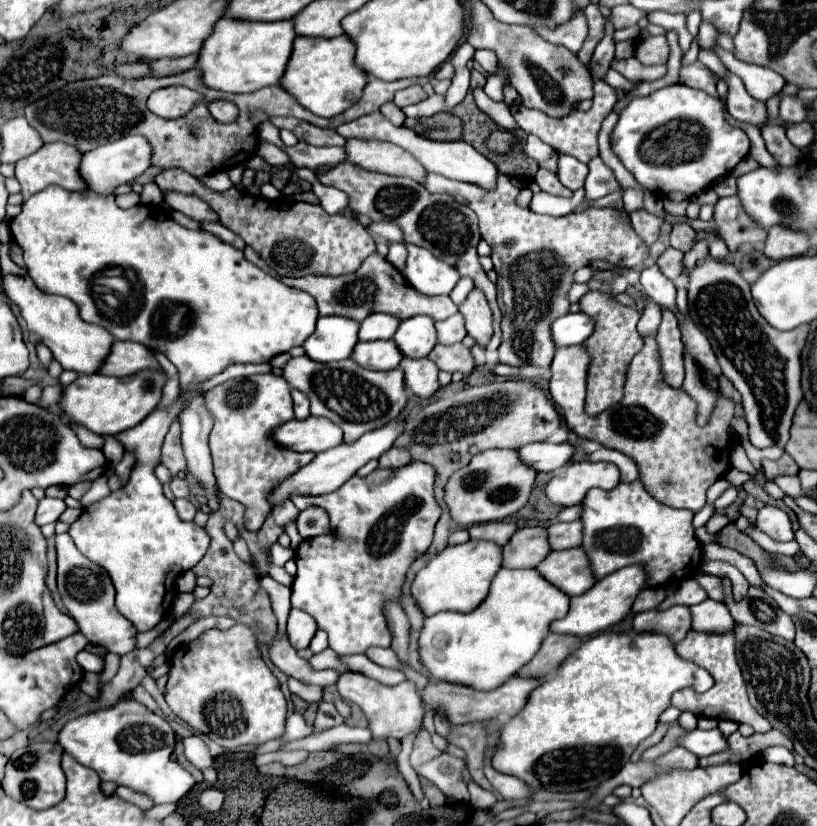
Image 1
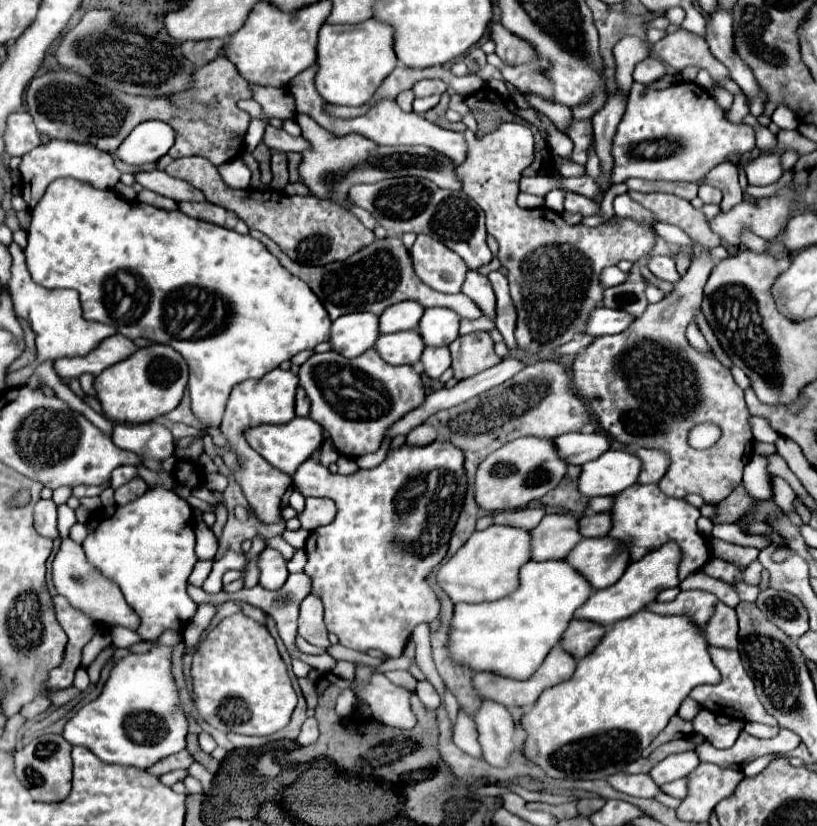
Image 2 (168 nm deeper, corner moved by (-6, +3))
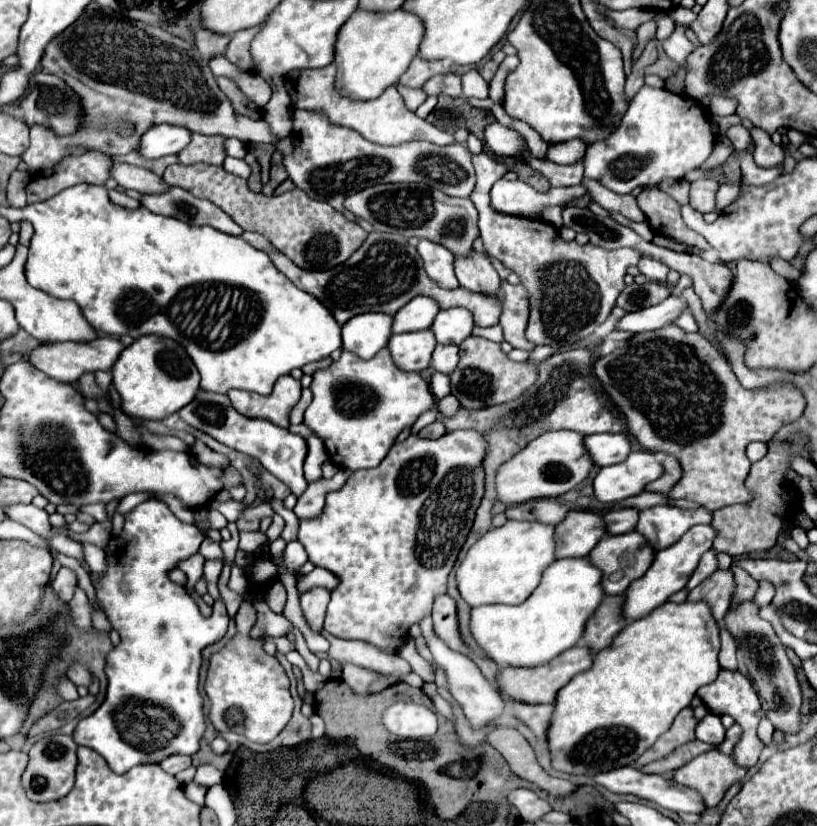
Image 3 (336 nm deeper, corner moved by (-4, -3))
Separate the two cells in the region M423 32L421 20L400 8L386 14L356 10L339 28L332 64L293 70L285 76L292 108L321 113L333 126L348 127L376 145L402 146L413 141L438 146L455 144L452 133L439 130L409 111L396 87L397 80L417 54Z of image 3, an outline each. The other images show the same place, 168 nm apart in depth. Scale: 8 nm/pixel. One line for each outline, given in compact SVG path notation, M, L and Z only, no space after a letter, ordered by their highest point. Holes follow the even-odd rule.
M400 8L386 14L356 10L339 28L334 44L335 90L353 101L377 99L389 86L396 86L402 73L415 58L424 27L413 13Z
M334 64L321 68L293 70L288 73L284 83L291 97L292 108L321 113L333 126L348 127L376 145L402 146L403 143L413 141L425 141L438 146L455 144L456 140L452 133L439 130L426 119L417 117L414 111L409 111L396 86L389 86L377 99L353 101L338 95L334 86L335 75Z

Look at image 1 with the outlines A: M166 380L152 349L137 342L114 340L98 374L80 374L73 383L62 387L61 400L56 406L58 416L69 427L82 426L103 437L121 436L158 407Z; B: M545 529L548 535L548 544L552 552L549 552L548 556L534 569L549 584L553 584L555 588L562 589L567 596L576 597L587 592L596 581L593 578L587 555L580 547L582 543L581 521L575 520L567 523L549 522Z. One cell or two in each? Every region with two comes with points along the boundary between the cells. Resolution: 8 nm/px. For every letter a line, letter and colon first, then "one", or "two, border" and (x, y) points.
A: two, border (160, 369), (136, 371), (122, 377), (99, 373)
B: two, border (579, 547), (565, 549), (552, 551)

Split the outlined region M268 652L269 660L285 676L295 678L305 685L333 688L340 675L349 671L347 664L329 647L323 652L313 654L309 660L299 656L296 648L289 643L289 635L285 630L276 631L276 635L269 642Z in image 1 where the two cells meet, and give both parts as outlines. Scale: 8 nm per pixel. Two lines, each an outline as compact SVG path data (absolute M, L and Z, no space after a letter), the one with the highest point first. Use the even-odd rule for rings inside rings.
M285 630L276 631L276 635L269 642L269 660L285 676L295 678L305 685L317 685L326 689L325 686L333 688L340 675L335 670L315 670L309 660L299 656L296 648L289 643L289 635Z
M326 648L323 652L313 654L309 658L309 664L315 668L315 670L335 670L339 675L343 675L346 671L349 671L347 664L341 661L341 657L331 650L331 648Z

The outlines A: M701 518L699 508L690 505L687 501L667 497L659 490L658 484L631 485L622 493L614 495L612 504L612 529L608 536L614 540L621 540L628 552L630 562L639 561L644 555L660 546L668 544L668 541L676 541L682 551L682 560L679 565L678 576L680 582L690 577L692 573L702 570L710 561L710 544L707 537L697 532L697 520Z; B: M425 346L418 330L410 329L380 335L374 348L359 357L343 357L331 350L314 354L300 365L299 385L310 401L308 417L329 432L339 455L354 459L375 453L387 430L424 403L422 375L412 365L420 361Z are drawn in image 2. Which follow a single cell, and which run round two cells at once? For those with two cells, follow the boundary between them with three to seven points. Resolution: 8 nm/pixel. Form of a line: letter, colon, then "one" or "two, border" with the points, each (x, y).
A: one
B: two, border (374, 348), (384, 360), (391, 364), (409, 364), (411, 366)

